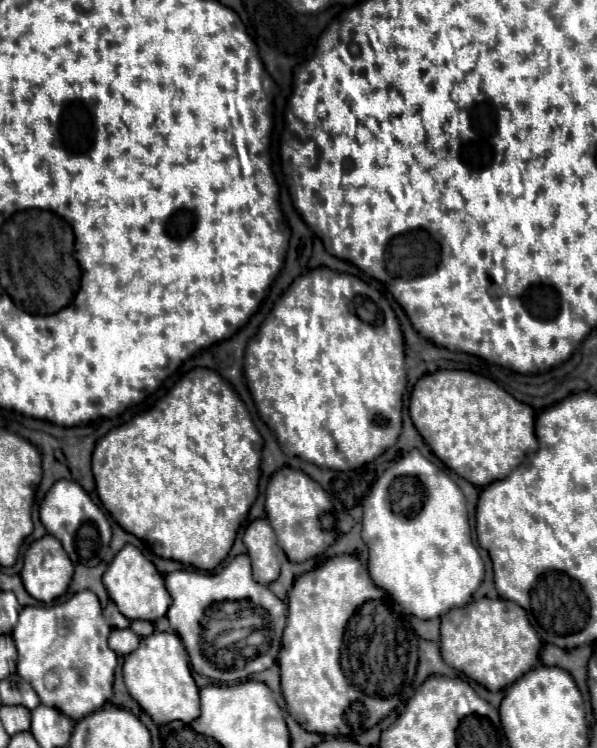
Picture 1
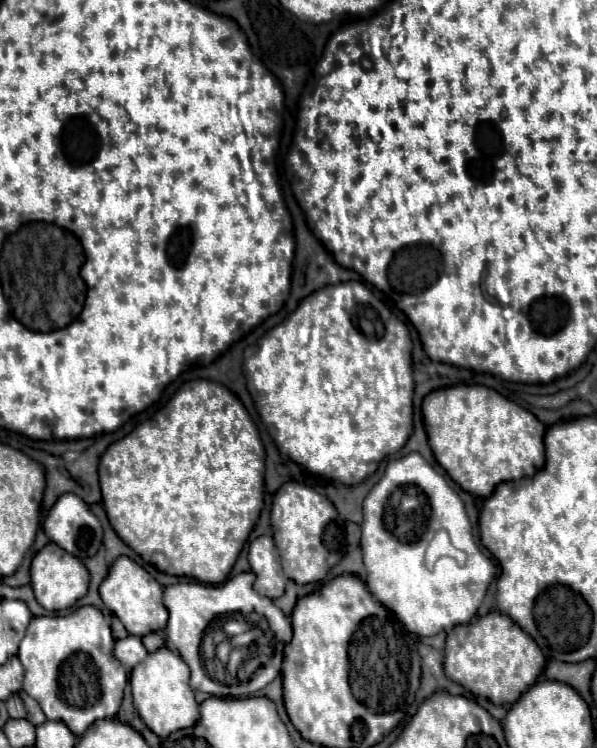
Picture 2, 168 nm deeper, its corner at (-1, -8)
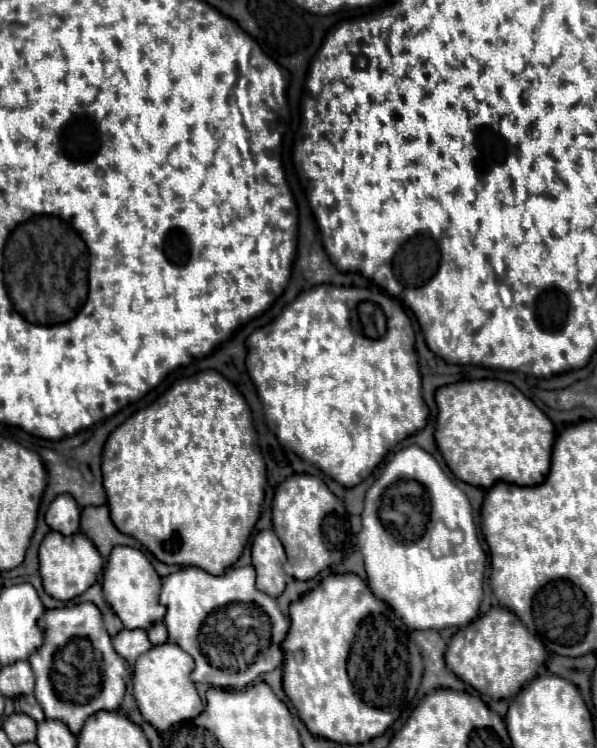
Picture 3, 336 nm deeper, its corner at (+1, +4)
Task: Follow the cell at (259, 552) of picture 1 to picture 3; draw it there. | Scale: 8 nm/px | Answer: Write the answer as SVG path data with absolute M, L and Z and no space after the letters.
M263 530L255 536L253 546L253 566L257 570L257 588L271 598L277 598L287 584L283 564L287 562L283 544L273 530Z

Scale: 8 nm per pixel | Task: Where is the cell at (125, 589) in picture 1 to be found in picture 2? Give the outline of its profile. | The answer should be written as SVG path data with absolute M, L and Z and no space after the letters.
M119 556L109 568L107 578L99 586L103 604L123 622L129 634L145 636L149 632L159 632L167 626L167 608L163 606L163 586L129 556Z

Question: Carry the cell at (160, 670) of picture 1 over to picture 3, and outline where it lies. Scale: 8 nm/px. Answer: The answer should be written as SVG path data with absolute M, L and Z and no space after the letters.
M173 642L153 646L151 652L145 652L135 662L133 696L137 700L141 716L151 726L155 726L159 732L167 732L173 724L197 718L201 714L203 702L195 690L195 684L189 678L193 666L195 666L195 662L191 658L191 654L187 654L183 648L179 648Z

